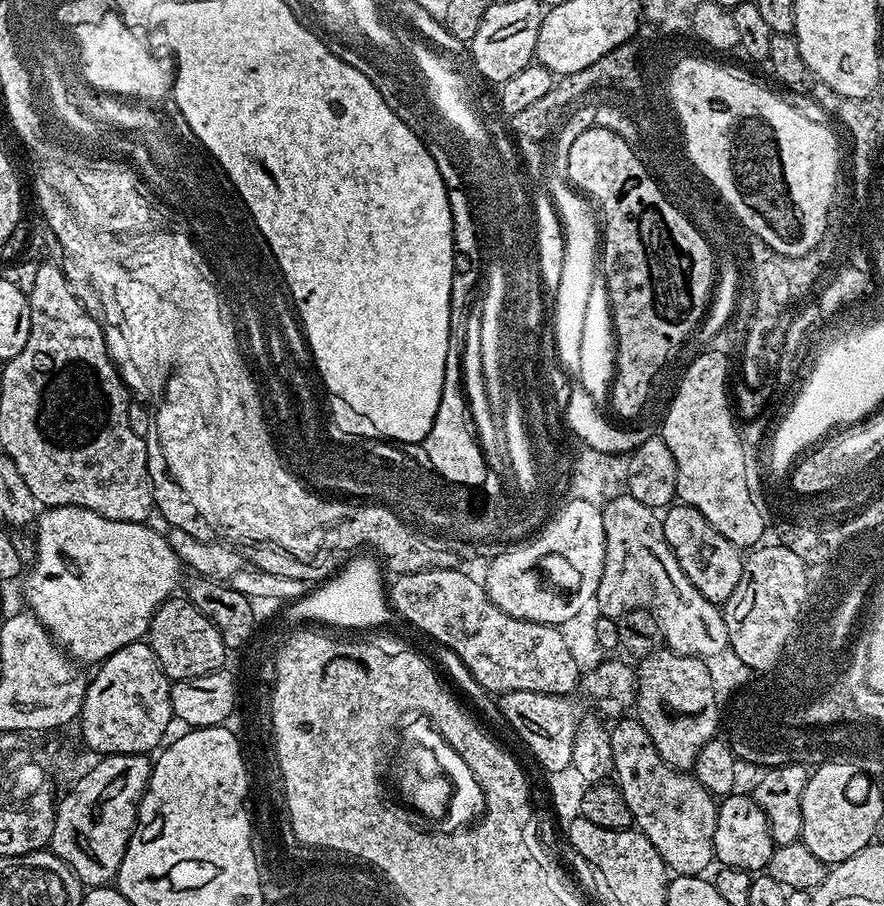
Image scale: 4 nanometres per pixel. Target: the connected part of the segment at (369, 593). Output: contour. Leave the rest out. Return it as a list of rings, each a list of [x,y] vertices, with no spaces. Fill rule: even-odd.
[[[364,554],[355,555],[347,565],[343,565],[339,574],[325,579],[316,587],[309,589],[305,595],[291,601],[285,609],[285,616],[294,622],[320,622],[322,626],[352,628],[354,632],[366,628],[374,630],[385,627],[392,616],[392,606],[388,597],[385,579],[380,576],[377,564]]]

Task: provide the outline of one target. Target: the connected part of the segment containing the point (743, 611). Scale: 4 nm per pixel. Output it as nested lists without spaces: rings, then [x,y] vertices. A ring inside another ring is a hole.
[[[761,546],[749,551],[745,555],[742,578],[722,605],[729,649],[755,673],[775,671],[799,628],[809,596],[801,562],[792,550]]]

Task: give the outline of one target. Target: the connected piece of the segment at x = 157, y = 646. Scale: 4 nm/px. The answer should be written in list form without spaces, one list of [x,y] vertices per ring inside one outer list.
[[[169,598],[154,614],[148,627],[146,643],[154,650],[160,669],[172,682],[221,671],[226,655],[222,634],[188,599],[176,599]]]

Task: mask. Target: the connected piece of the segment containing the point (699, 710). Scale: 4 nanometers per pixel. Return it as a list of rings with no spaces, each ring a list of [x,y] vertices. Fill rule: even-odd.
[[[660,648],[655,652],[652,652],[650,655],[643,657],[638,663],[639,666],[636,666],[636,698],[634,705],[635,715],[638,717],[641,726],[646,730],[648,738],[654,742],[654,746],[658,750],[658,754],[663,758],[671,768],[679,768],[681,770],[692,770],[695,766],[696,759],[699,756],[700,748],[706,746],[717,735],[716,727],[720,724],[720,704],[716,701],[718,696],[717,685],[711,686],[708,688],[708,674],[702,666],[703,657],[696,656],[686,656],[678,655],[668,648]]]

